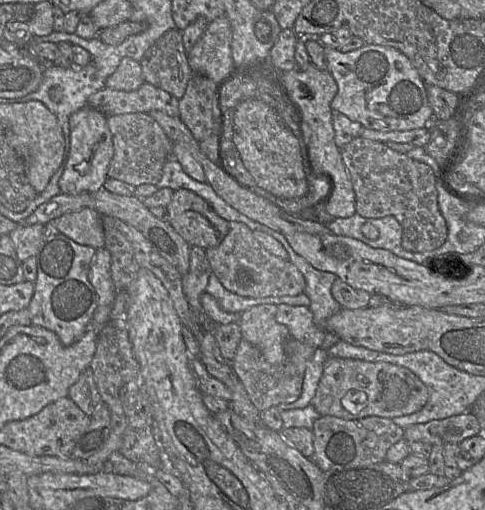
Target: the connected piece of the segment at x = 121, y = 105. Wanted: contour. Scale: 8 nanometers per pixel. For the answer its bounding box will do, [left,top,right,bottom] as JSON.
[86,82,179,117]

